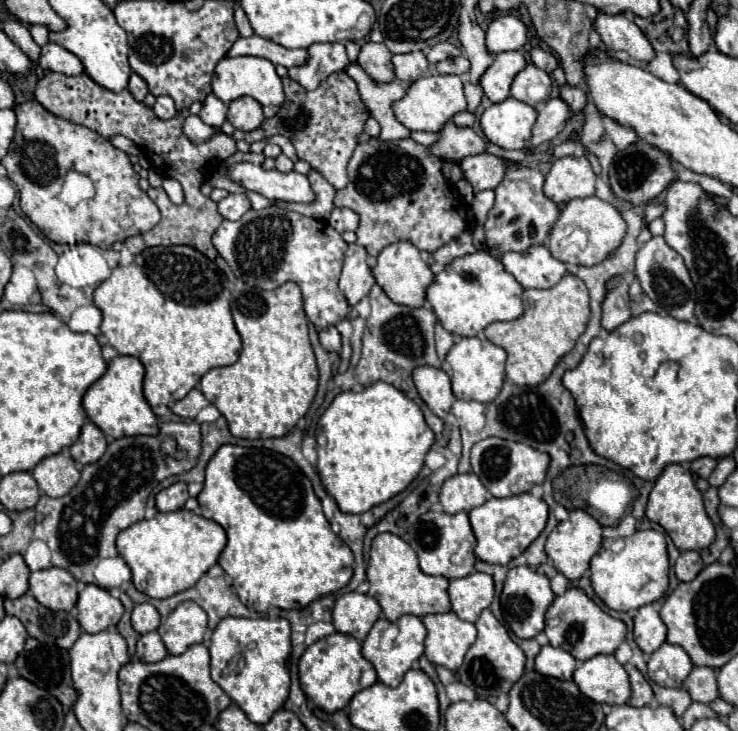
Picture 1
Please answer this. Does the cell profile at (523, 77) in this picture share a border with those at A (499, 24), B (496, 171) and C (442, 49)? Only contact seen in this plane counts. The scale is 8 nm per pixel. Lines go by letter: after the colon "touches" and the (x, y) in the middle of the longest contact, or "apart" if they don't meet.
A: apart
B: apart
C: apart

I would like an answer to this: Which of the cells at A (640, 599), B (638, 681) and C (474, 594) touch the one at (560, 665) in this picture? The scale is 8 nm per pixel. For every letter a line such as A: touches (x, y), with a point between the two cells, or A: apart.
A: apart
B: apart
C: apart

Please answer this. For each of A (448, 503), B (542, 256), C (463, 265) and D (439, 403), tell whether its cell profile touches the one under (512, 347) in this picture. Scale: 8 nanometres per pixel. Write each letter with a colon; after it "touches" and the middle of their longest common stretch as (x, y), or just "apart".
A: apart
B: touches (548, 287)
C: touches (507, 320)
D: apart

